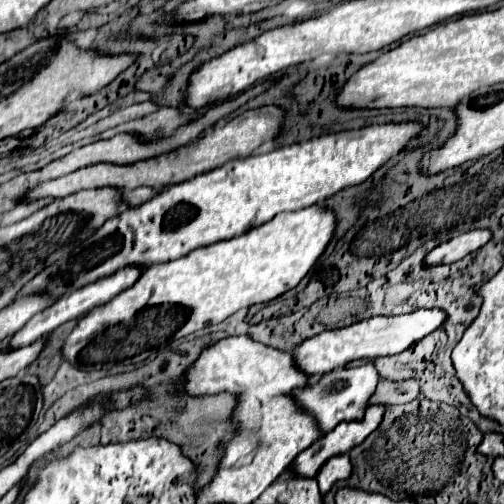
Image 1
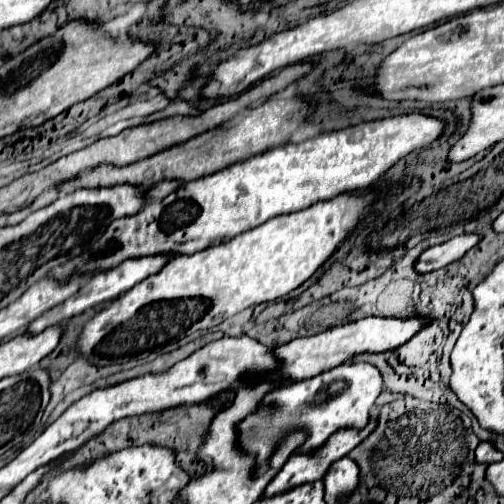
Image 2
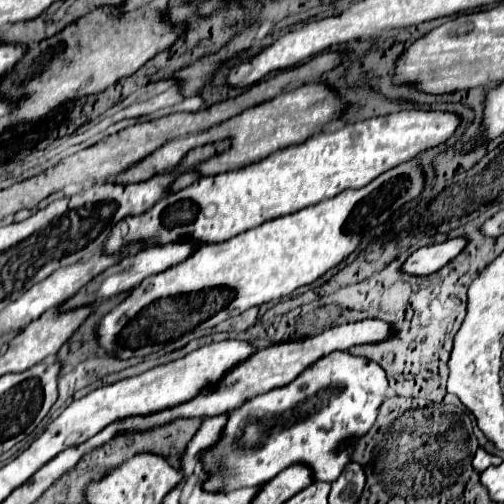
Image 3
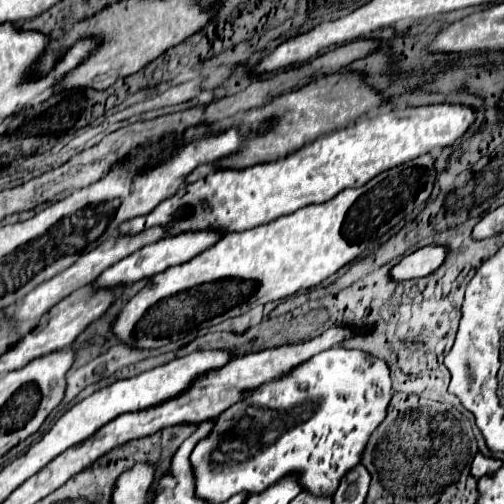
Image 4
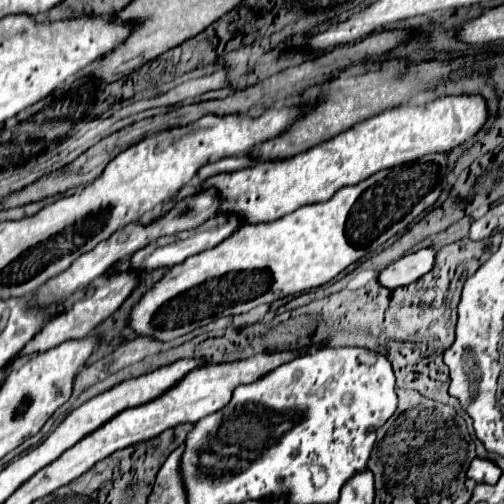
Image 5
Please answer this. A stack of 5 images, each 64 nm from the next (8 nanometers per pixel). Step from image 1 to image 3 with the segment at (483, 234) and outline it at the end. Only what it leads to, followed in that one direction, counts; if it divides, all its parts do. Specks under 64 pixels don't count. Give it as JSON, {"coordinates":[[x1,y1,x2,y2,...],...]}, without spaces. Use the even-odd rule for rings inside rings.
{"coordinates":[[454,238,454,240,446,240,442,244,420,248,406,260,404,272,412,274,412,276,432,274,432,272,440,270,444,264,448,264,450,260,454,260,466,248,466,244,468,244,466,238]]}

